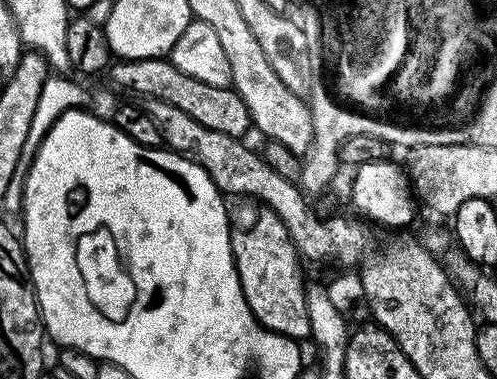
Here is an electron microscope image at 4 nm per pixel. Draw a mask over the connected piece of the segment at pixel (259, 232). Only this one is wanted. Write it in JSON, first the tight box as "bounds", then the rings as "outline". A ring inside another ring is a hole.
{"bounds":[231,209,311,341],"outline":[[[270,209],[261,211],[251,227],[244,231],[235,229],[231,233],[231,256],[235,258],[235,268],[239,270],[243,296],[247,298],[259,326],[284,335],[286,339],[303,341],[310,336],[311,327],[309,309],[306,308],[307,288],[303,271],[299,268],[301,256],[278,215]]]}

